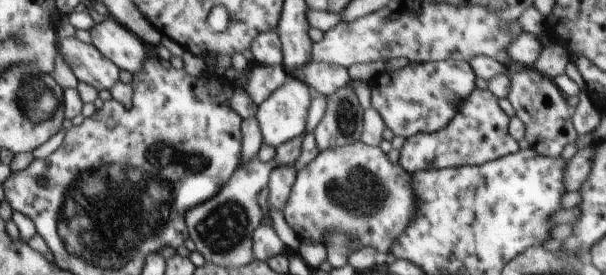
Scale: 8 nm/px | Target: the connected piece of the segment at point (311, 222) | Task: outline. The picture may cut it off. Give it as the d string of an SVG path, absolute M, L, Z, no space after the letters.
M358 141L345 147L320 151L314 160L298 171L282 211L288 226L300 241L312 240L322 244L327 235L342 233L350 238L351 252L372 246L378 252L390 254L393 242L417 214L417 196L411 183L411 174L399 162L392 163L380 147Z

